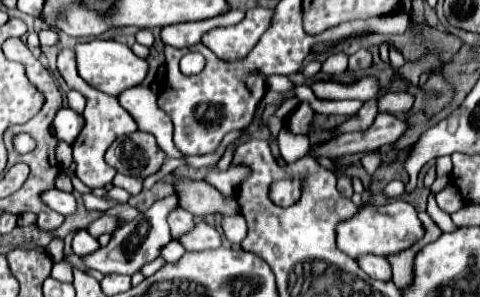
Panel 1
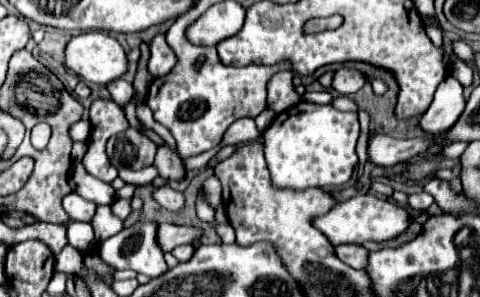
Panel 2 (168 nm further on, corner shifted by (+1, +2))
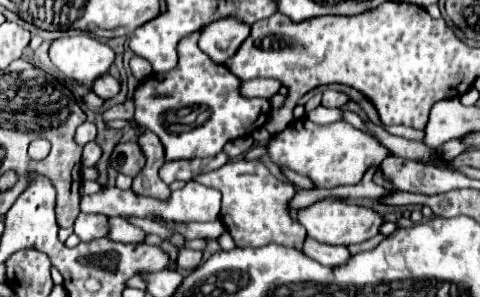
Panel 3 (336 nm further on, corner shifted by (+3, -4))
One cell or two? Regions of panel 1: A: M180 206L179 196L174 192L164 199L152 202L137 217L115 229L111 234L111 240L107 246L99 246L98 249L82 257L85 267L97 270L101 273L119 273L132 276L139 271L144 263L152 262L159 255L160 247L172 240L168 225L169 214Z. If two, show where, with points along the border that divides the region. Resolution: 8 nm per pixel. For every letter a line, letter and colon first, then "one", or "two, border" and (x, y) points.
A: one

